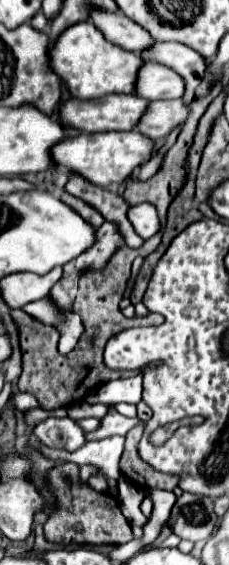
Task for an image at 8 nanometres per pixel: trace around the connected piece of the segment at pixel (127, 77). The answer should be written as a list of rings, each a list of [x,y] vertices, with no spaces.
[[[80,21],[78,25],[64,29],[52,47],[48,47],[48,65],[64,81],[72,97],[80,95],[80,99],[94,99],[116,91],[134,93],[134,81],[138,69],[142,67],[142,59],[138,53],[130,53],[106,41],[90,21]]]

